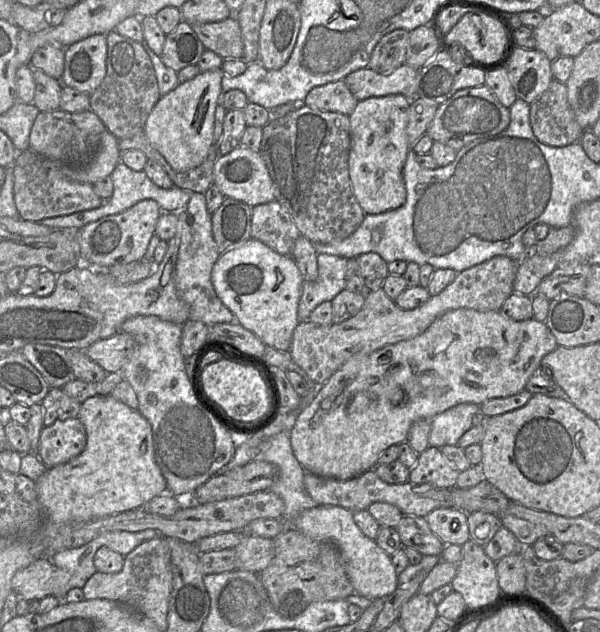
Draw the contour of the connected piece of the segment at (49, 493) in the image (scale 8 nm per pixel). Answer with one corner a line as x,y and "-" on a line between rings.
97,394
81,404
78,418
87,434
83,452
65,464
48,468
35,481
38,500
51,521
58,524
83,523
116,515
143,508
152,499
167,492
166,480
154,459
151,425
138,410
132,410
110,394

